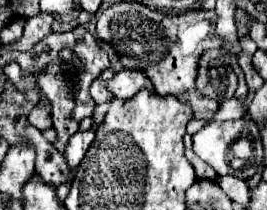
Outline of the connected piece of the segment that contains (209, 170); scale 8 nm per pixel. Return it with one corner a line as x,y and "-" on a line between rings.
185,134
183,142
185,146
185,156
193,165
196,177
199,180
214,180
216,176
216,172
214,171
214,169
209,164
207,164
206,162
202,161
199,157
194,155
192,149
191,135

